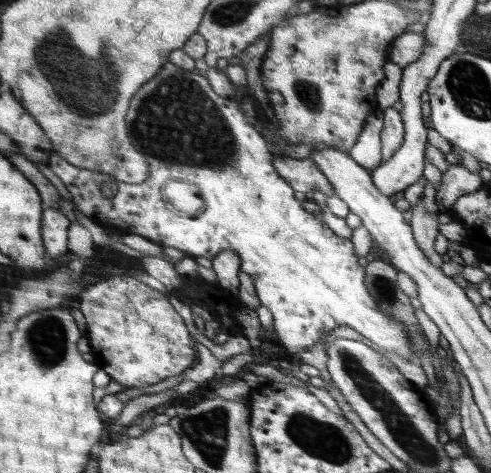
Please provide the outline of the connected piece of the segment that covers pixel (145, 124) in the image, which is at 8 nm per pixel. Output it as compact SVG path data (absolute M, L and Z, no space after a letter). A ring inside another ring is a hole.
M168 62L157 72L154 80L134 96L126 120L130 120L130 128L134 128L130 136L134 136L134 144L142 148L151 171L142 184L126 184L118 180L118 193L114 198L104 198L100 192L98 179L103 175L74 166L56 152L49 158L52 172L65 184L66 190L72 194L73 204L86 218L105 230L111 226L120 235L138 234L161 247L178 248L193 258L213 259L219 252L236 251L241 258L241 272L253 280L262 306L273 315L277 339L291 353L310 352L322 334L347 326L378 347L388 352L395 351L411 362L410 333L406 331L406 324L386 317L386 313L378 309L378 302L366 288L365 268L358 265L352 240L336 235L324 221L302 210L289 181L280 176L273 165L269 142L248 123L236 102L216 96L207 78ZM168 180L196 186L196 198L202 200L204 208L198 208L194 214L174 208L166 198L166 192L160 192L168 186Z

